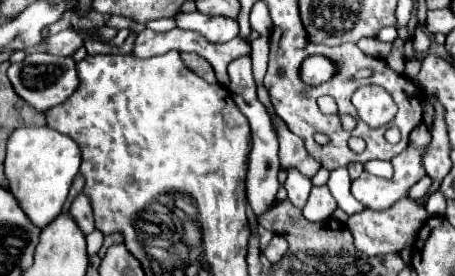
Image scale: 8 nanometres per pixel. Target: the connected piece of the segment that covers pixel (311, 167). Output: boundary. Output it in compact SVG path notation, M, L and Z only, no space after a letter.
M276 117L276 129L278 129L278 141L280 141L280 163L282 163L282 167L294 167L302 175L312 179L318 173L320 163L306 153L302 139L298 139L294 133L290 133L288 127L284 123L280 123L278 117Z

